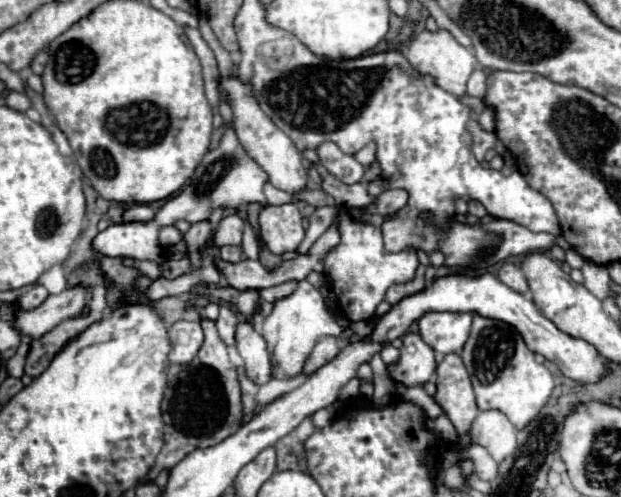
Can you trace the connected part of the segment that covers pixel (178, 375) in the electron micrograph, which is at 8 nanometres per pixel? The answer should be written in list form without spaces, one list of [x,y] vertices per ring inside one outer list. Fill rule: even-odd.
[[[204,317],[200,325],[204,329],[204,343],[194,361],[188,365],[170,365],[168,369],[168,387],[162,401],[164,447],[144,481],[156,479],[162,469],[172,469],[190,451],[206,449],[224,441],[236,433],[242,423],[242,401],[236,367],[228,359],[228,349],[218,337],[214,321]]]

